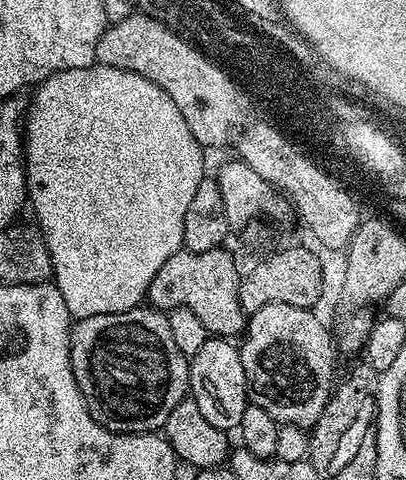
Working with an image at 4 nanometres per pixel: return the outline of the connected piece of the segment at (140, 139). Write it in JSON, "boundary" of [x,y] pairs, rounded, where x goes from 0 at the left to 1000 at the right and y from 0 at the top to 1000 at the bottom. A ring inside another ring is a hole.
{"boundary":[[[234,131],[217,140],[160,144],[133,152],[81,188],[79,208],[59,244],[64,408],[71,433],[84,433],[81,458],[101,477],[123,525],[133,558],[131,592],[140,594],[148,615],[158,615],[158,631],[175,663],[303,652],[318,644],[342,642],[362,625],[374,581],[384,581],[384,565],[394,565],[394,556],[414,548],[414,540],[436,519],[451,517],[453,448],[463,448],[463,423],[473,423],[473,406],[483,406],[483,390],[493,390],[502,367],[498,319],[500,304],[490,302],[488,292],[473,281],[463,256],[453,256],[443,223],[433,223],[433,215],[424,215],[419,200],[394,181],[384,181],[384,173],[355,165],[355,156],[342,152]]]}

